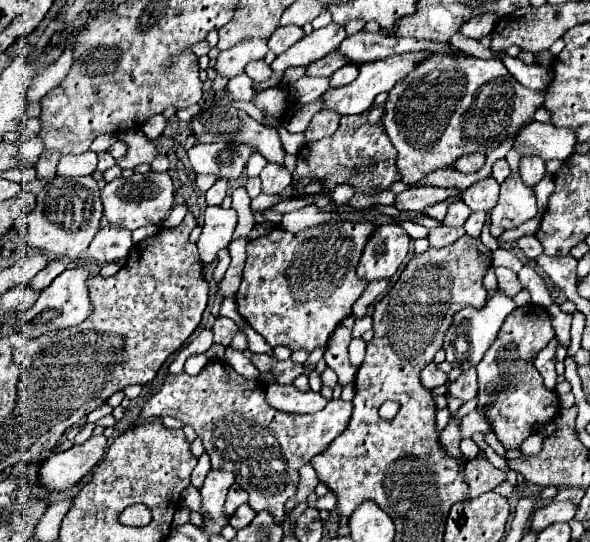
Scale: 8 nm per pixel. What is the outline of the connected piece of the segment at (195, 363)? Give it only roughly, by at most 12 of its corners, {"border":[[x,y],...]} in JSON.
{"border":[[205,354],[189,356],[185,372],[195,376],[209,358]]}

